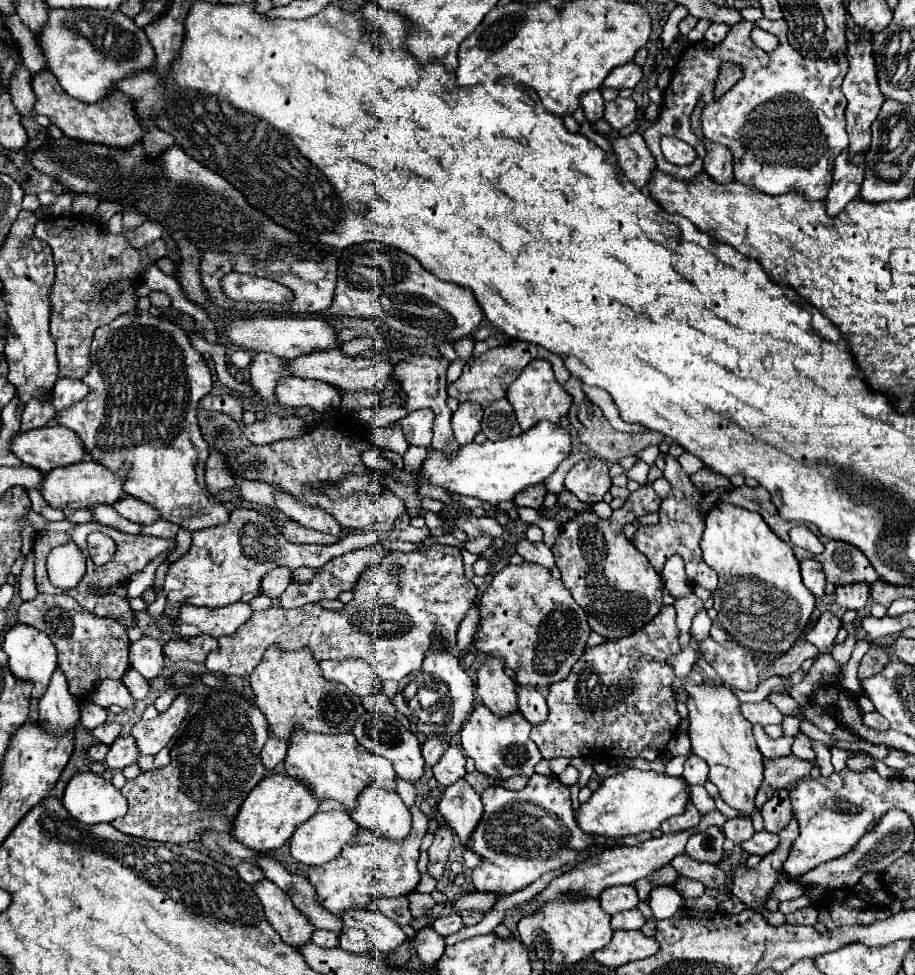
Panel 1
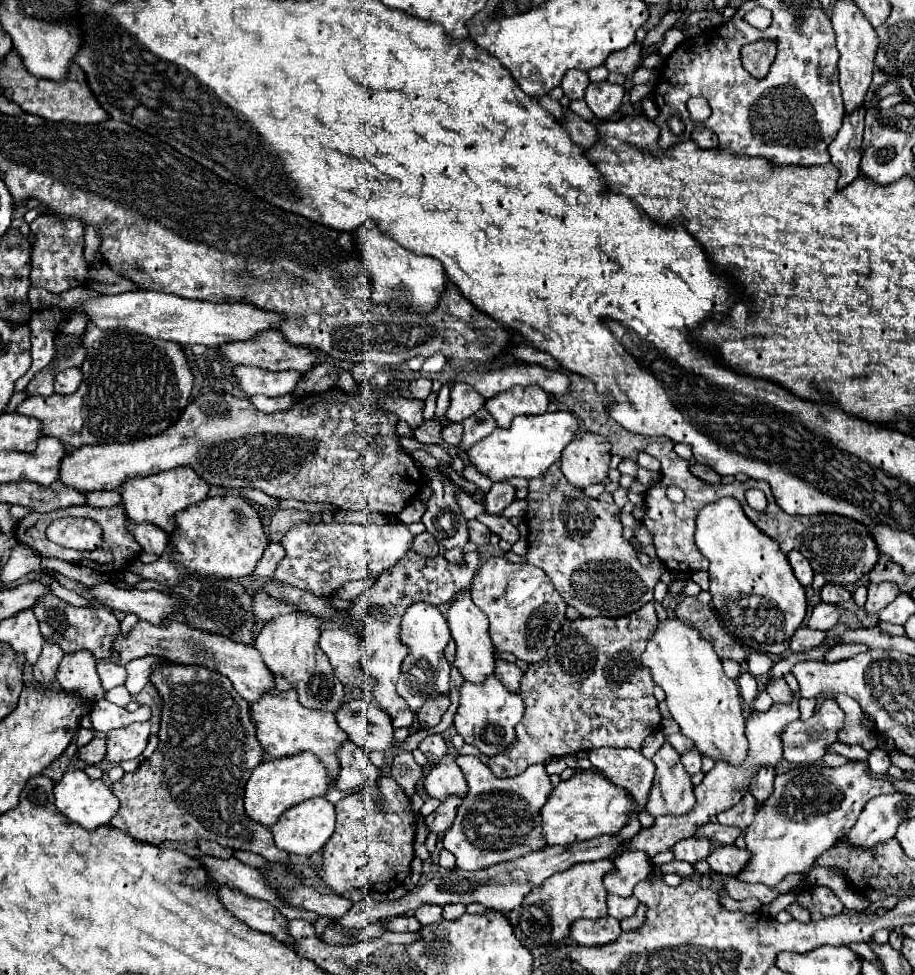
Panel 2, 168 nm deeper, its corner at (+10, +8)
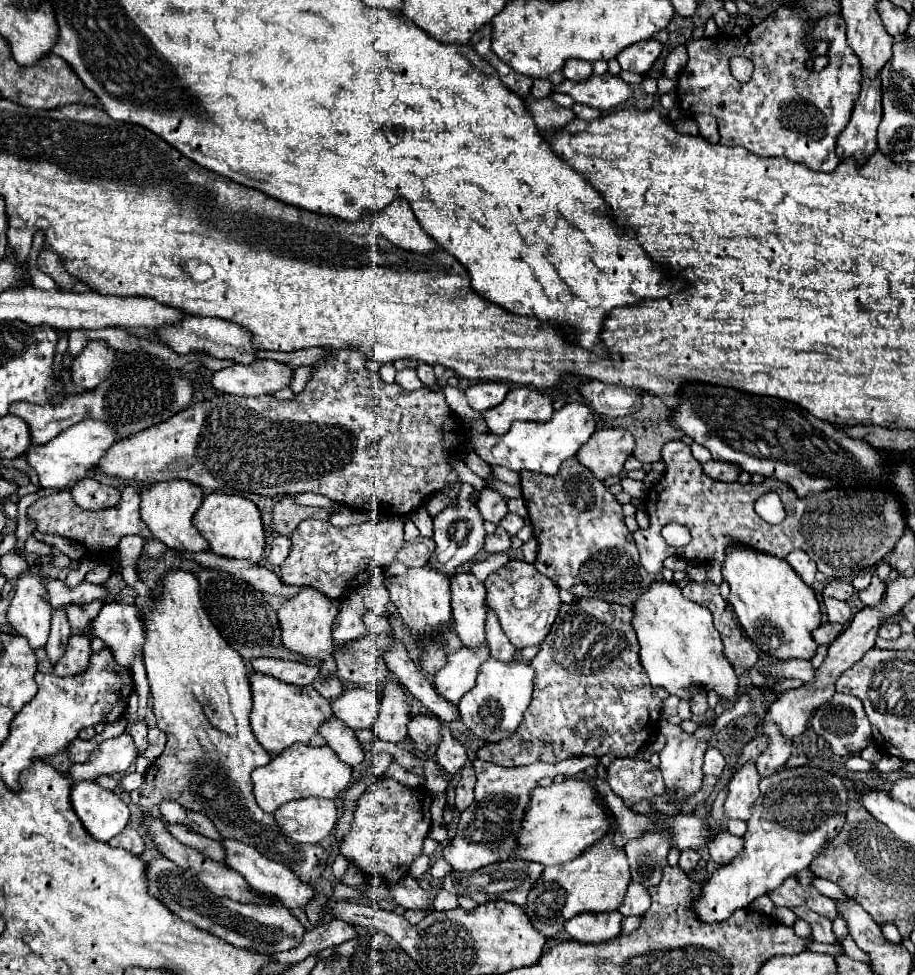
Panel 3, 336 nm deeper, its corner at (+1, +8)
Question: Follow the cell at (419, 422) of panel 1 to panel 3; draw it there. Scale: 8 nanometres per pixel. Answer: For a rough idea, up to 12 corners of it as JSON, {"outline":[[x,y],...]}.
{"outline":[[428,363],[416,367],[418,379],[426,385],[434,385],[434,371]]}

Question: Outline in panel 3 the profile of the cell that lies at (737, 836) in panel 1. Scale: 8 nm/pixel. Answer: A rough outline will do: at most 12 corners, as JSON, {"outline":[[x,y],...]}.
{"outline":[[744,763],[728,783],[726,817],[748,819],[760,775]]}

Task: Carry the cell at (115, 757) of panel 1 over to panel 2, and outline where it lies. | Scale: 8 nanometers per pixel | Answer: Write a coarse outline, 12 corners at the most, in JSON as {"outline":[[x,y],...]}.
{"outline":[[97,733],[79,757],[99,765],[107,753],[107,737]]}

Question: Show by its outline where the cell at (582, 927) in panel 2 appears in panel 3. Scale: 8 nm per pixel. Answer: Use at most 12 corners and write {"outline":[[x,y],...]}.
{"outline":[[618,911],[574,915],[566,933],[580,943],[618,937]]}

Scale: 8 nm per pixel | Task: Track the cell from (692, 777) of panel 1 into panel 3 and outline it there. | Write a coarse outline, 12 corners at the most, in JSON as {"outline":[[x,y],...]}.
{"outline":[[708,749],[702,771],[720,777],[726,759],[718,749]]}

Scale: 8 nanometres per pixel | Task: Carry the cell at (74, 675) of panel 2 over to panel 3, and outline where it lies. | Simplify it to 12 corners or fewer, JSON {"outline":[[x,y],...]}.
{"outline":[[72,635],[56,675],[78,675],[88,667],[90,637]]}

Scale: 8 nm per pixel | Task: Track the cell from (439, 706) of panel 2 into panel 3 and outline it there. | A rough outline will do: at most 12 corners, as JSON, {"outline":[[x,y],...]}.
{"outline":[[462,645],[434,675],[438,695],[450,703],[474,687],[488,645]]}

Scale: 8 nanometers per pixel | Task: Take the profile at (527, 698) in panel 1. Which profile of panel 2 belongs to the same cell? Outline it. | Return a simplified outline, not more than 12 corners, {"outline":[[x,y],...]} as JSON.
{"outline":[[497,657],[495,677],[513,693],[521,691],[523,671]]}

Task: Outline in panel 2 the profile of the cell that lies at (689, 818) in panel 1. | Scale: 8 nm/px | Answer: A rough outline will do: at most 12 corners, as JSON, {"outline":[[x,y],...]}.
{"outline":[[665,743],[647,811],[685,815],[695,803],[679,753]]}

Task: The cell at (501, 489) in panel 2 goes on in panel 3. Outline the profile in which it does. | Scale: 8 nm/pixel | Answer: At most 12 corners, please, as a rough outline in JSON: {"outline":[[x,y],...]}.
{"outline":[[484,487],[478,511],[498,525],[508,513],[504,497]]}

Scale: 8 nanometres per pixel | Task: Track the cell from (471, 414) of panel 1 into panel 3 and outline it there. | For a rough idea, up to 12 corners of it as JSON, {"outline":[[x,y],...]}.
{"outline":[[476,383],[466,389],[470,407],[482,413],[500,405],[506,383]]}

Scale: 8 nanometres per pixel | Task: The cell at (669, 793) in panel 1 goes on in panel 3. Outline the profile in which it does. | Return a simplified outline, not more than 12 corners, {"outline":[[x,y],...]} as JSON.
{"outline":[[536,787],[510,859],[548,867],[608,833],[600,793]]}

